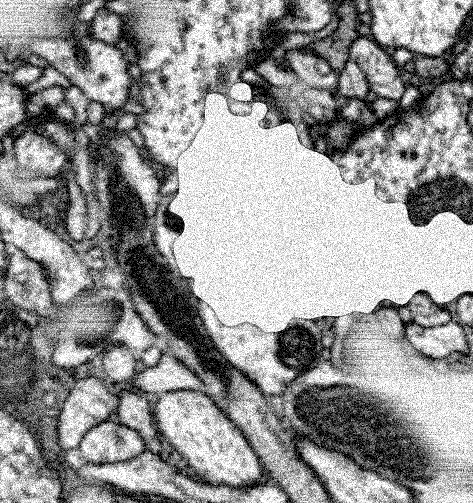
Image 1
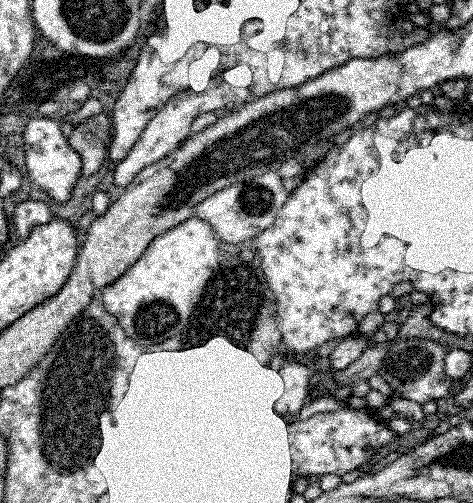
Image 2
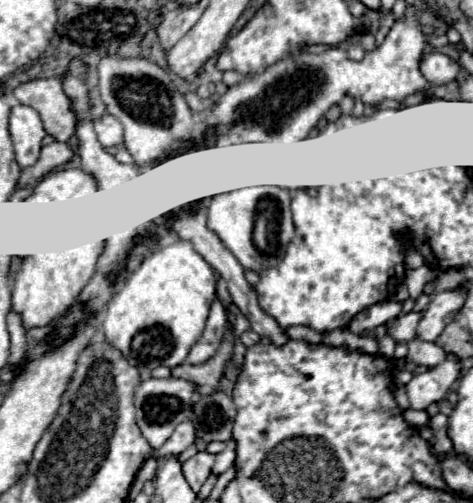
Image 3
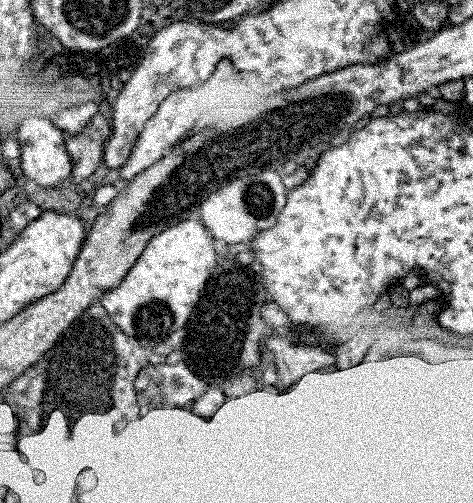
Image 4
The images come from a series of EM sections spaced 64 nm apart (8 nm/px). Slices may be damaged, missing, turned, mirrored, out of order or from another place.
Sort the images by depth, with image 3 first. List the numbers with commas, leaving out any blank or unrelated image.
3, 1, 4, 2

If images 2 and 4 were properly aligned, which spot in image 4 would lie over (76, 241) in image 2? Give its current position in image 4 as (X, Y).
(76, 241)

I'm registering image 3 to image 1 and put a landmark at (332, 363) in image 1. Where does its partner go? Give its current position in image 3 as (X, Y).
(140, 382)

